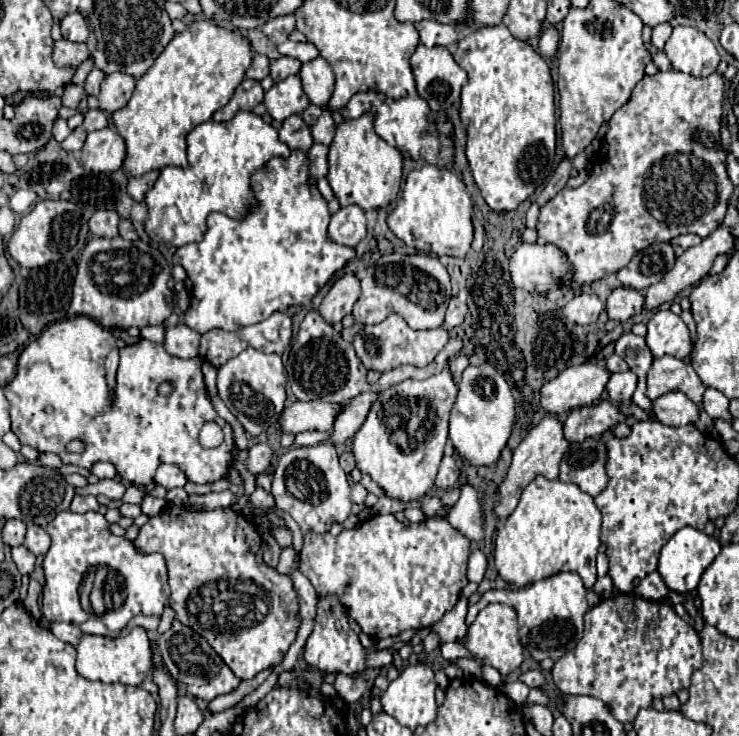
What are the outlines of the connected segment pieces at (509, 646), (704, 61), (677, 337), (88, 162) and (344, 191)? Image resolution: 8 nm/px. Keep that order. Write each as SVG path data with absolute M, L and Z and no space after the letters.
M488 604L486 608L482 608L474 624L468 628L464 644L476 656L478 664L490 664L500 674L510 674L524 662L524 646L520 644L516 628L516 610L506 604Z
M674 26L664 52L674 70L690 76L710 76L720 64L720 54L712 40L692 26Z
M658 310L652 314L648 322L646 342L654 358L666 354L686 358L692 352L692 338L688 326L682 322L680 316L672 314L670 310Z
M110 128L90 132L82 148L82 166L90 172L116 172L126 158L122 136Z
M364 112L364 116L356 120L342 120L336 126L336 136L328 154L330 170L326 178L342 206L358 204L362 210L382 208L398 196L404 154L400 148L388 146L380 136L376 136L374 118L376 116L372 116L372 112Z

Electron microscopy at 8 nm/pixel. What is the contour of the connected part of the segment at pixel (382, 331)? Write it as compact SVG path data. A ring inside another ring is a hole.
M390 314L384 322L374 324L374 326L364 326L356 338L354 338L354 348L356 354L360 356L362 364L368 370L378 370L378 372L388 372L394 370L402 364L414 364L414 366L426 366L430 364L436 354L446 346L448 334L444 328L434 328L434 330L412 330L404 322L402 316Z

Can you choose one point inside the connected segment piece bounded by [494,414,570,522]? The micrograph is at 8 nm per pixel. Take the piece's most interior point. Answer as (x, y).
(540, 452)

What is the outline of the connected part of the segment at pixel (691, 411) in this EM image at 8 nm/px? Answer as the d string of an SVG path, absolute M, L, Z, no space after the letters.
M682 392L664 394L652 404L656 418L666 426L684 426L690 422L694 424L700 418L700 406L692 404L692 400L688 400L688 396L684 396Z

